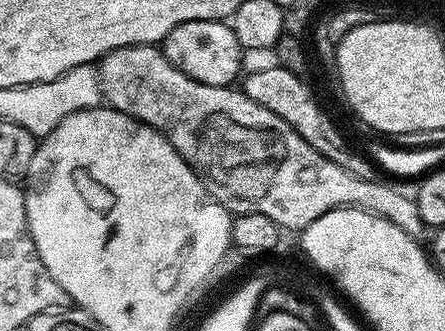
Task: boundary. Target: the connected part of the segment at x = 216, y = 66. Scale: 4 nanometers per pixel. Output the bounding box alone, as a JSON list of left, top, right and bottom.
[160,21,244,87]

